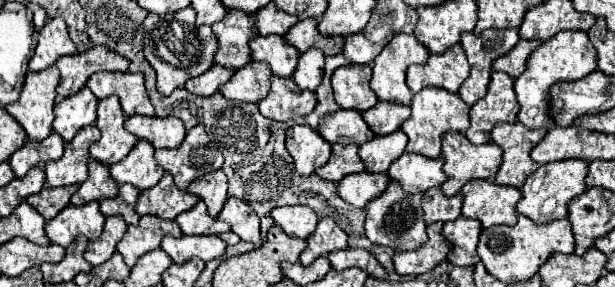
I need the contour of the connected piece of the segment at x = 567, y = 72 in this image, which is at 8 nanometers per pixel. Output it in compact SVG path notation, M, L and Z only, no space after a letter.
M565 30L555 34L549 42L541 44L527 60L527 68L525 72L515 80L515 94L517 94L517 102L521 106L519 114L517 114L517 122L521 122L527 128L551 128L555 126L553 118L549 118L549 88L557 82L557 80L579 80L587 74L591 74L597 68L597 58L595 58L595 50L593 44L587 38L587 32L575 32L575 30Z

